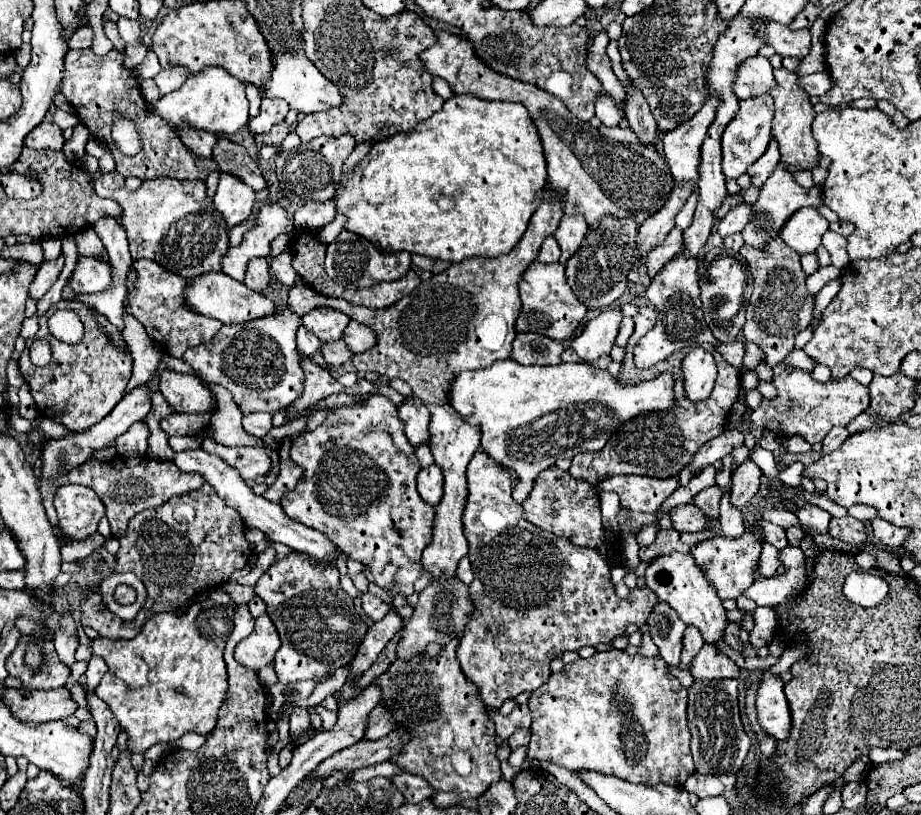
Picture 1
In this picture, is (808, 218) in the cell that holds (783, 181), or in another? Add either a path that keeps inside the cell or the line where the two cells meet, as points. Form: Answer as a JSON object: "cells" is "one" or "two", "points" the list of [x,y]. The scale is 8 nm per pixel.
{"cells":"two","points":[[779,236],[781,228],[785,226],[786,221],[790,219],[790,217],[796,211],[808,207],[816,208]]}

